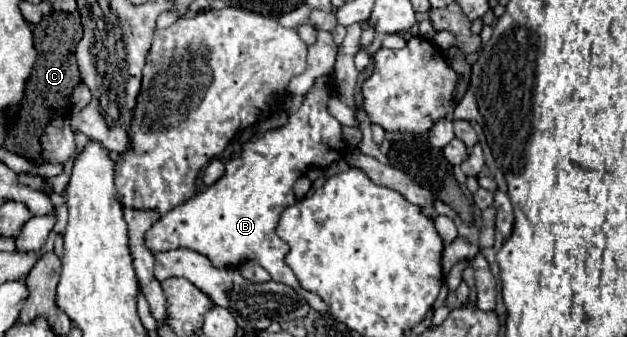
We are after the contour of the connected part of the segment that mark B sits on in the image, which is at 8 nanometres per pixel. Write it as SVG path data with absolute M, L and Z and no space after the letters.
M318 78L314 82L312 90L304 98L302 108L290 116L286 126L270 130L264 138L244 144L242 156L226 164L226 174L216 184L204 188L196 198L160 216L146 234L146 246L154 254L170 248L190 248L204 254L216 268L236 268L244 258L256 260L264 270L270 272L272 280L292 286L294 290L302 292L316 312L332 316L326 302L322 302L318 294L310 294L300 288L294 272L284 262L288 244L276 234L280 212L294 202L292 184L304 172L308 172L308 166L326 168L332 162L342 160L346 152L340 122L326 110L326 100L330 96L330 92L324 88L326 80L328 78Z

